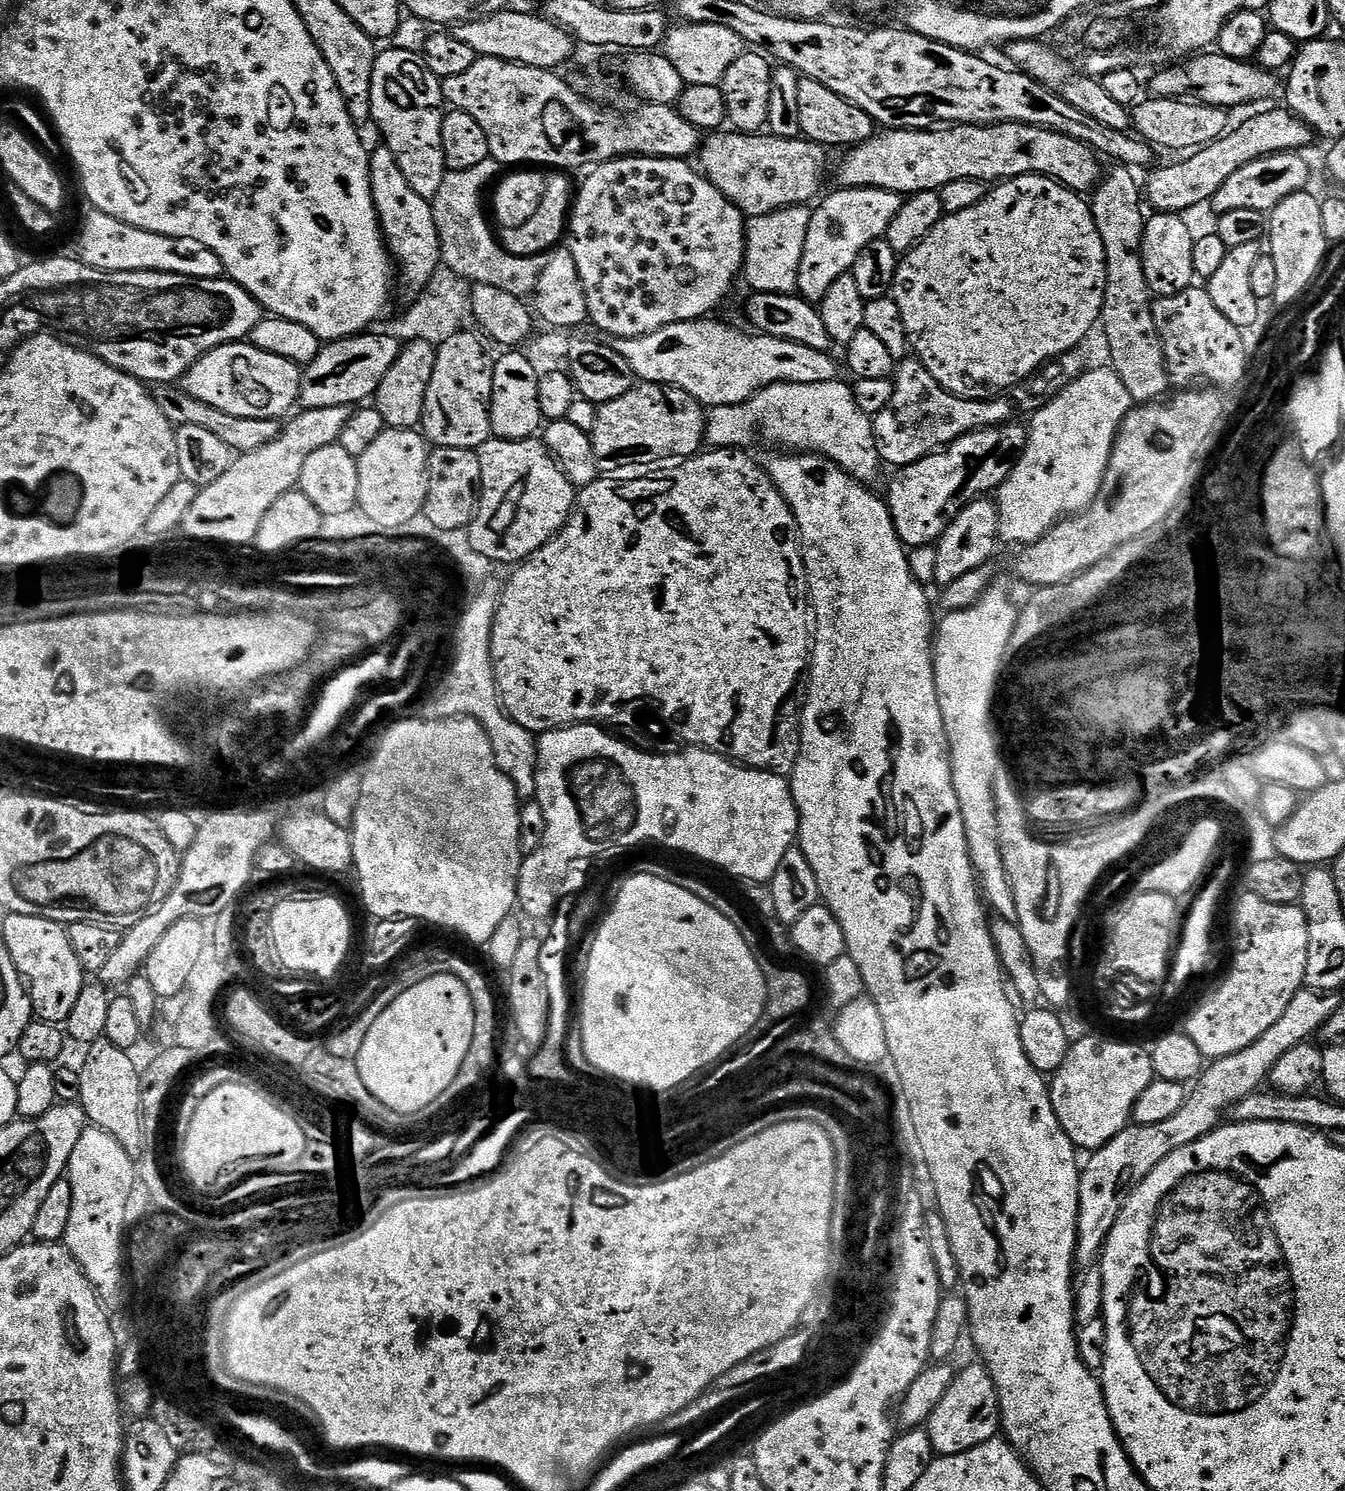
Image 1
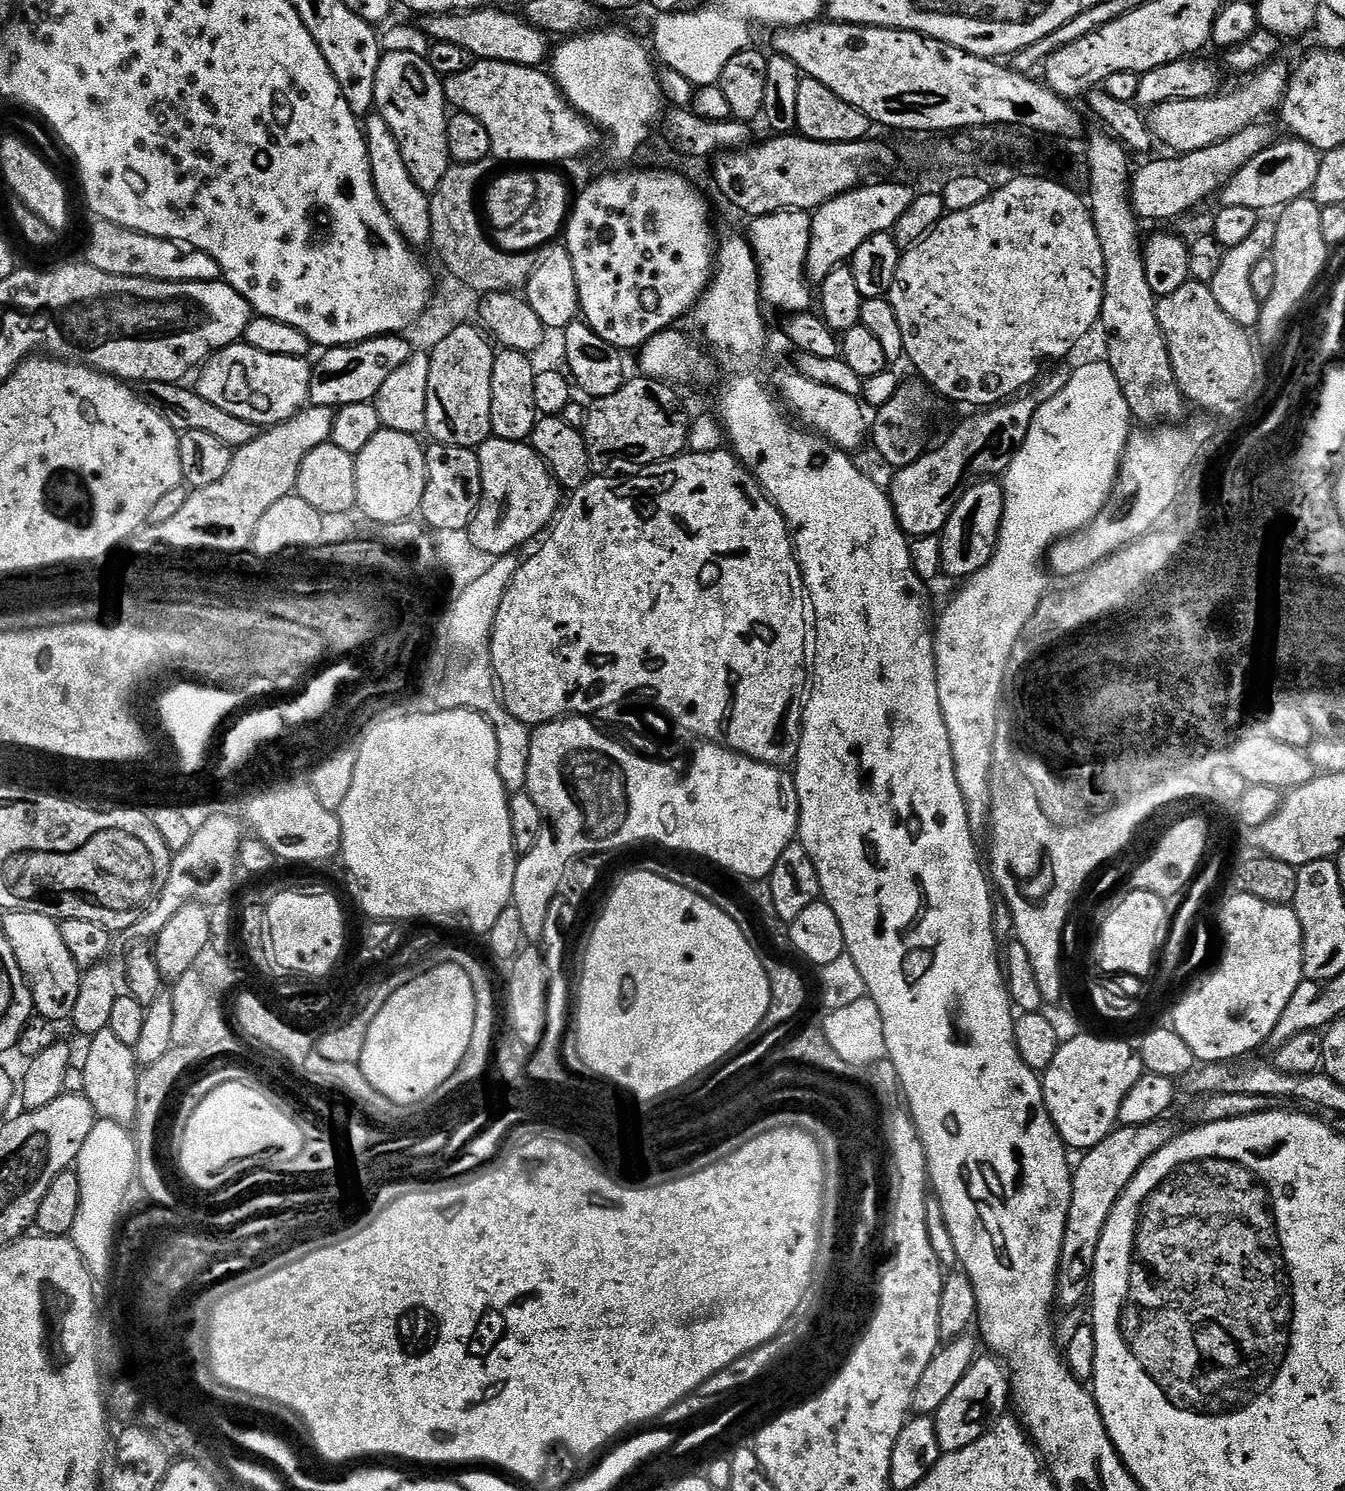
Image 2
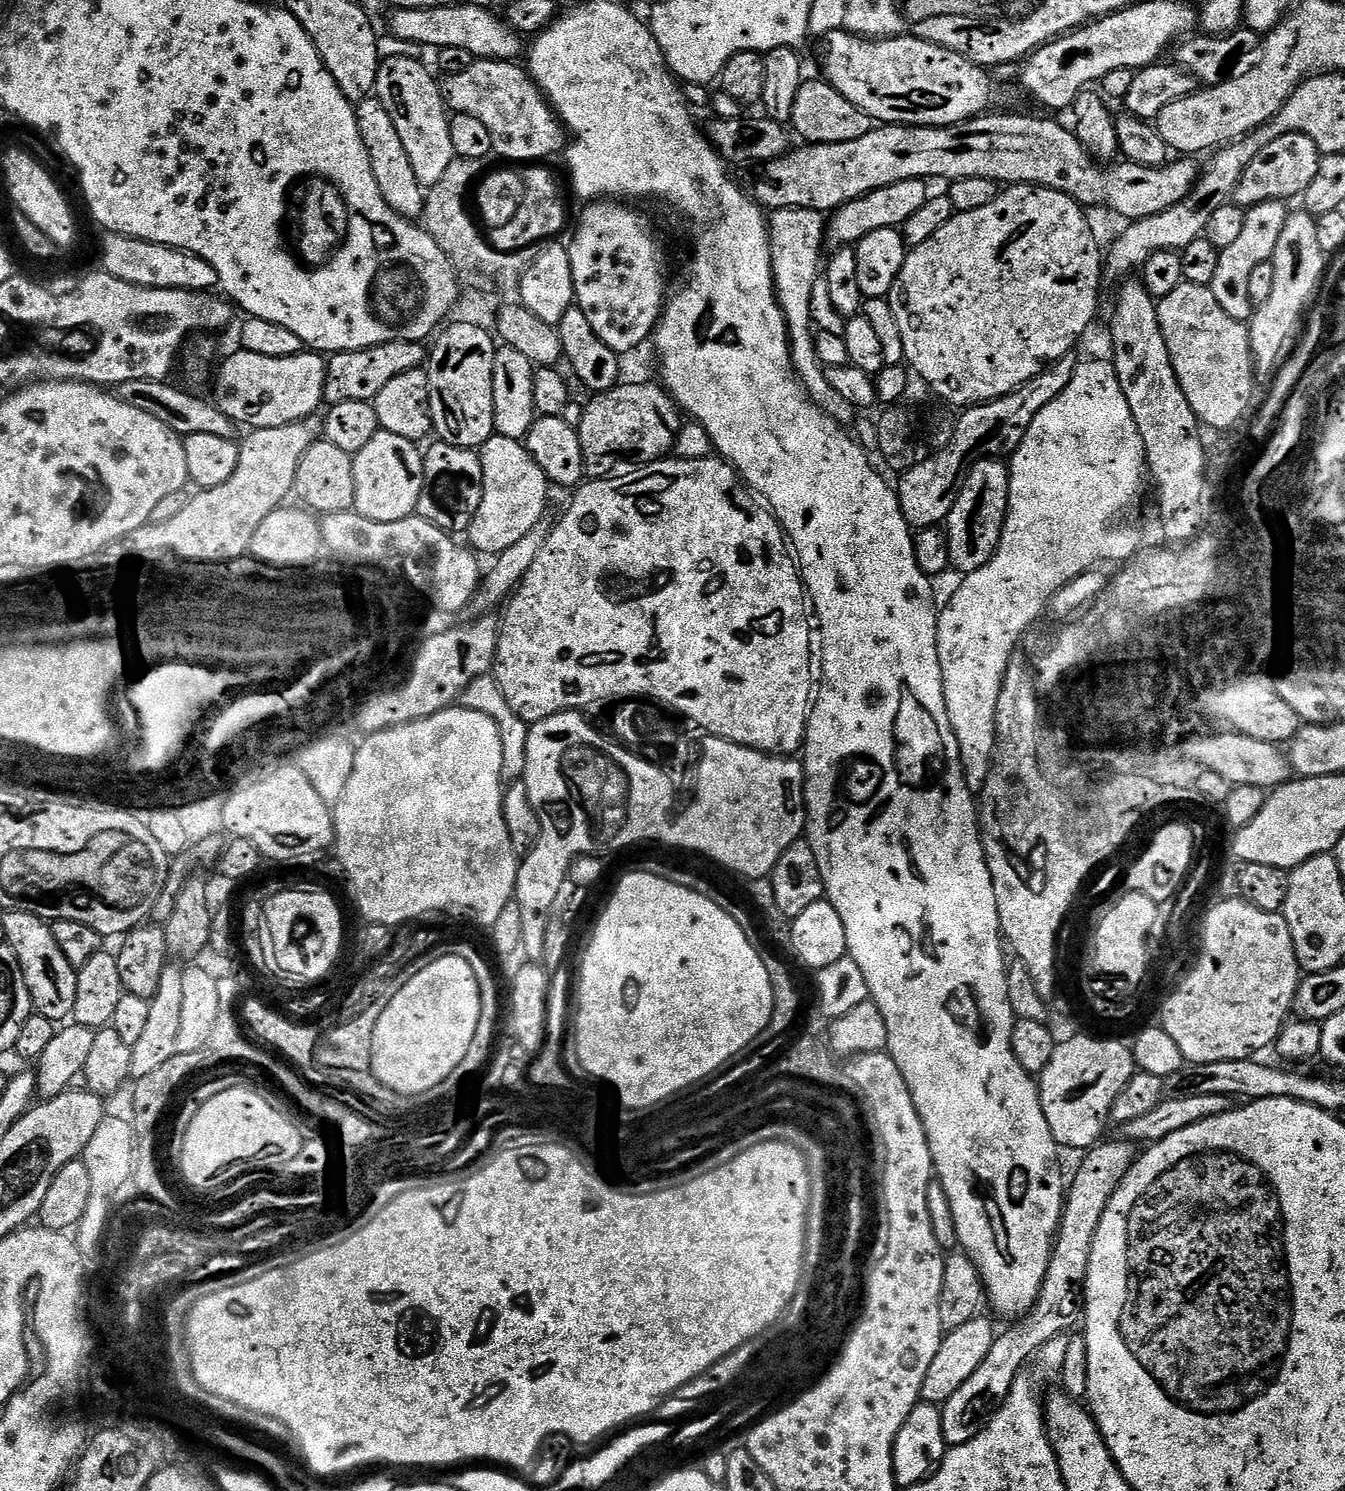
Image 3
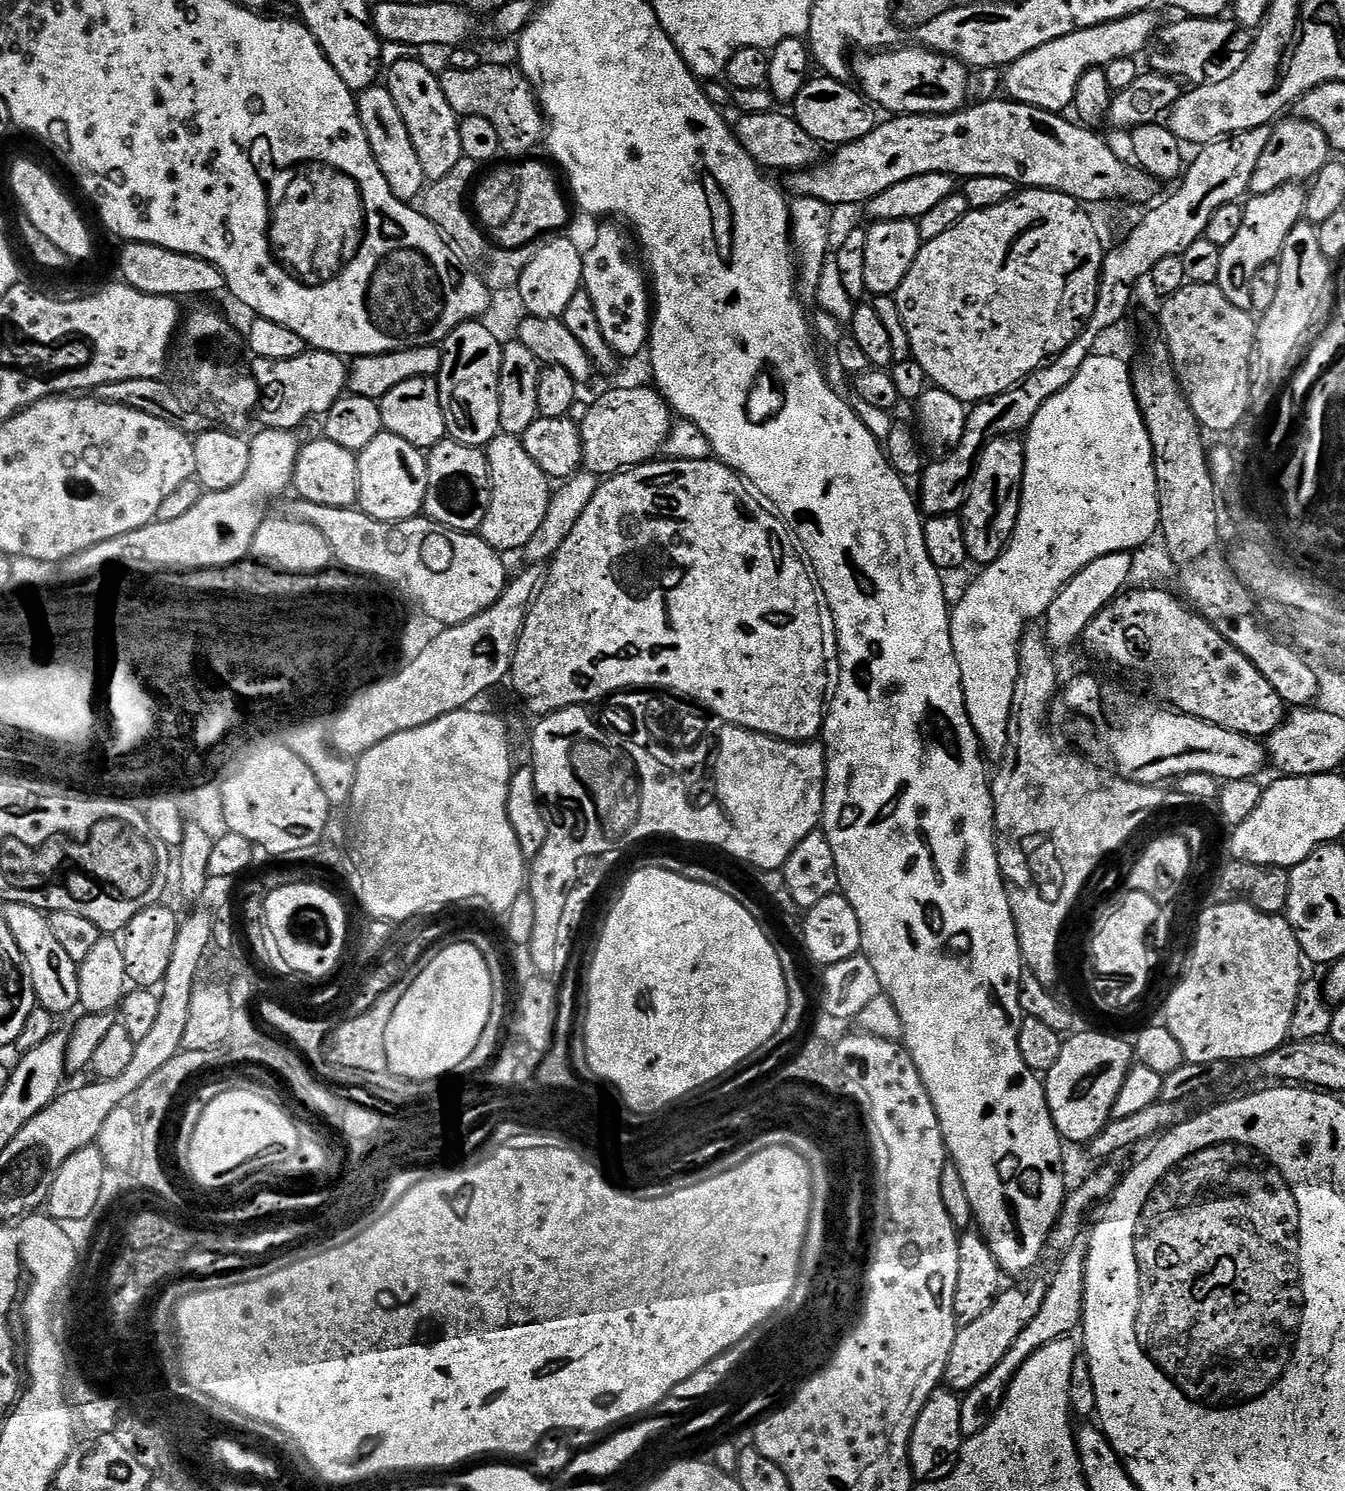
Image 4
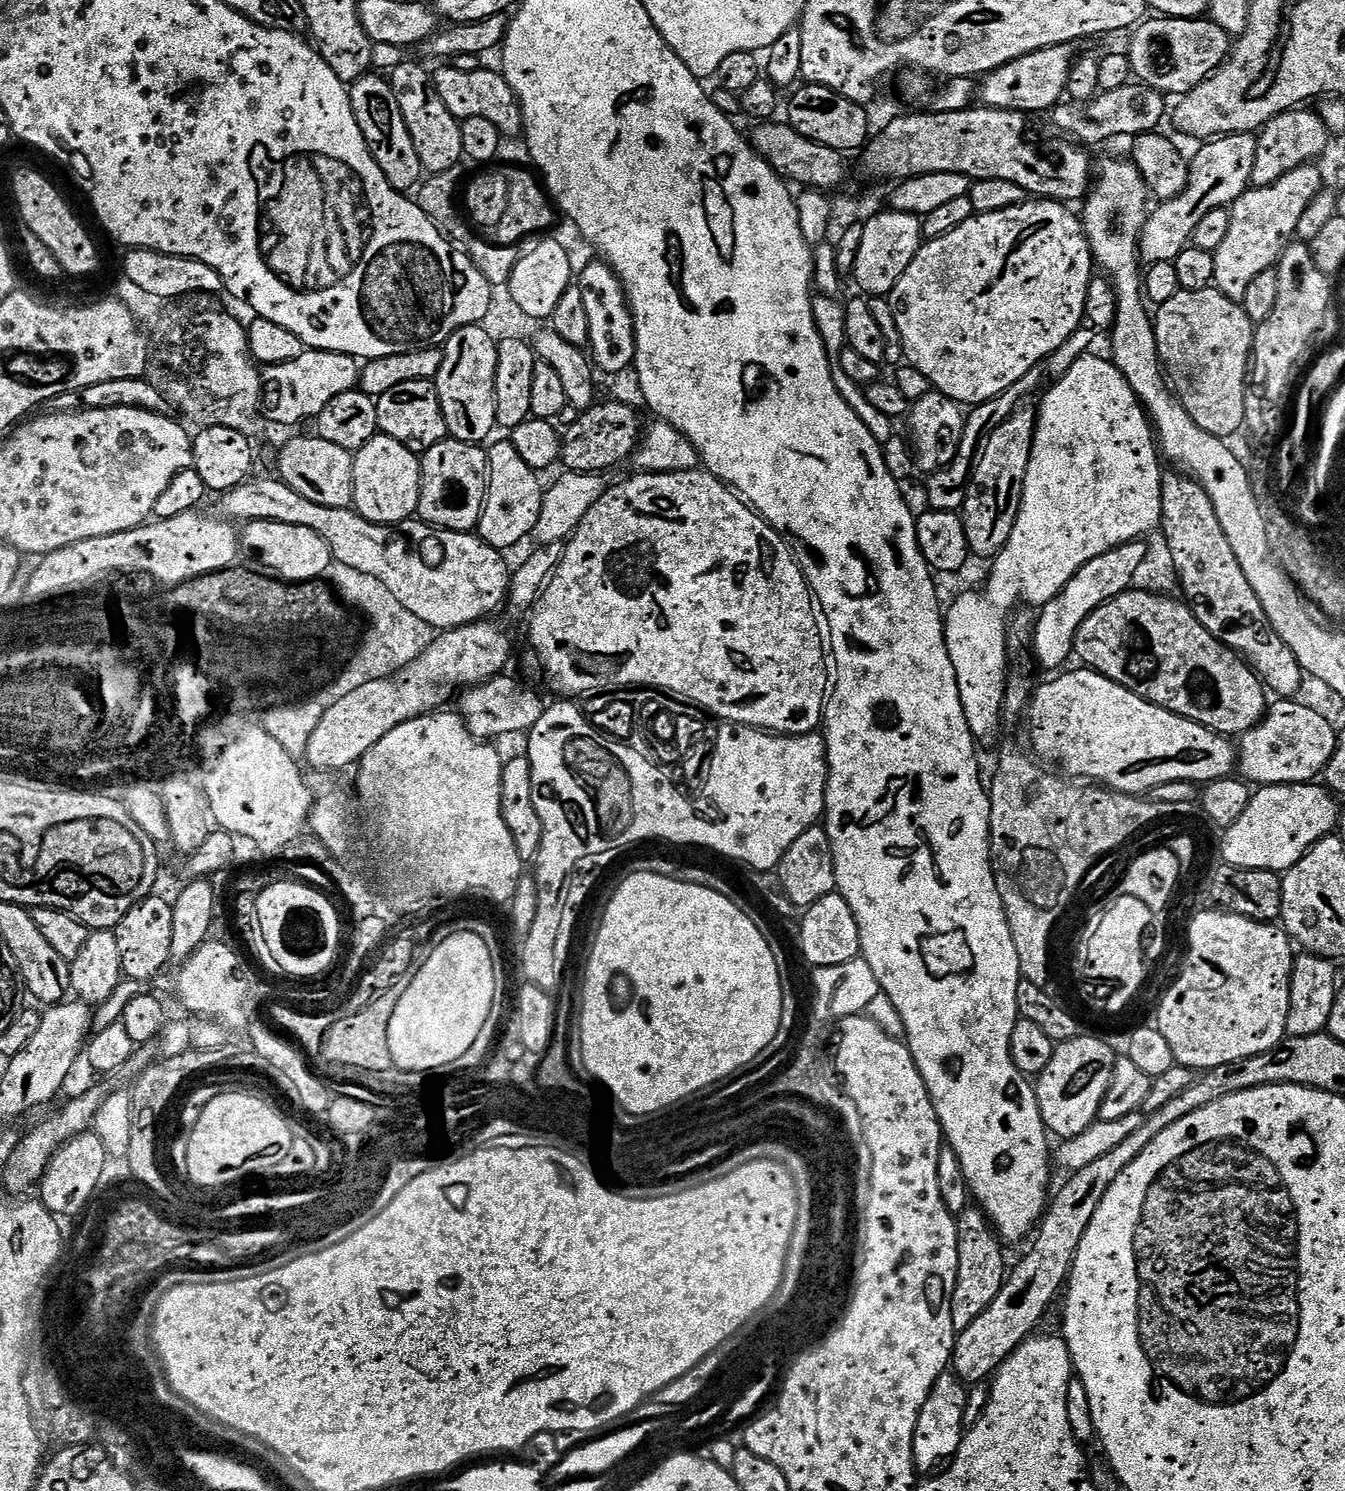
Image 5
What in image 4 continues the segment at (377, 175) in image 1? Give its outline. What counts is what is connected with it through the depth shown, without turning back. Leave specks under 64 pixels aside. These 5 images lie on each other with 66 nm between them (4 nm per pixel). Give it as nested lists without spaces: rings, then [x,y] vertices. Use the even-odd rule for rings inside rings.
[[[373,86],[359,93],[356,100],[356,113],[368,139],[372,157],[376,159],[376,165],[378,170],[382,172],[382,178],[386,178],[386,186],[399,200],[412,202],[415,196],[417,199],[425,187],[426,177],[421,164],[418,162],[418,156],[414,154],[409,134],[405,130],[397,107],[394,106],[394,100],[390,98],[387,87]]]

